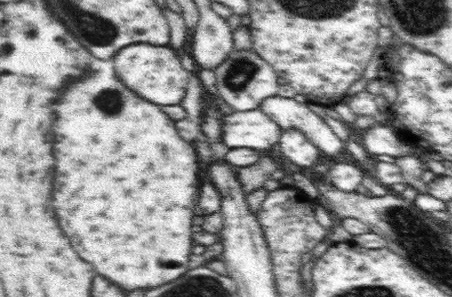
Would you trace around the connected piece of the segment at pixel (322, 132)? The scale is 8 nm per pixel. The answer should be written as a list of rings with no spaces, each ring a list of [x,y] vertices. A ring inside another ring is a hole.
[[[274,95],[260,103],[260,109],[282,131],[295,127],[304,133],[311,144],[321,151],[322,160],[331,161],[344,153],[344,142],[332,132],[326,121],[308,108],[307,103]]]

